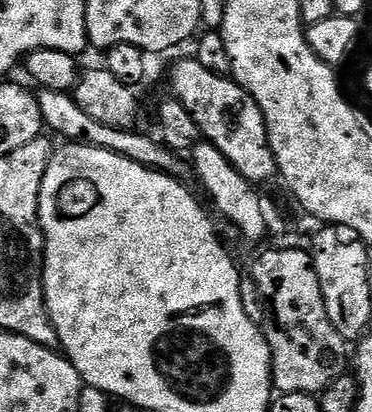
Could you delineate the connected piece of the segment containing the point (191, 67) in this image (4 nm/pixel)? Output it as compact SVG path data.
M189 56L173 66L172 93L181 101L183 108L195 116L202 139L214 145L247 181L260 184L278 177L277 161L271 152L263 112L232 77L211 72L211 68L203 68L196 57Z

